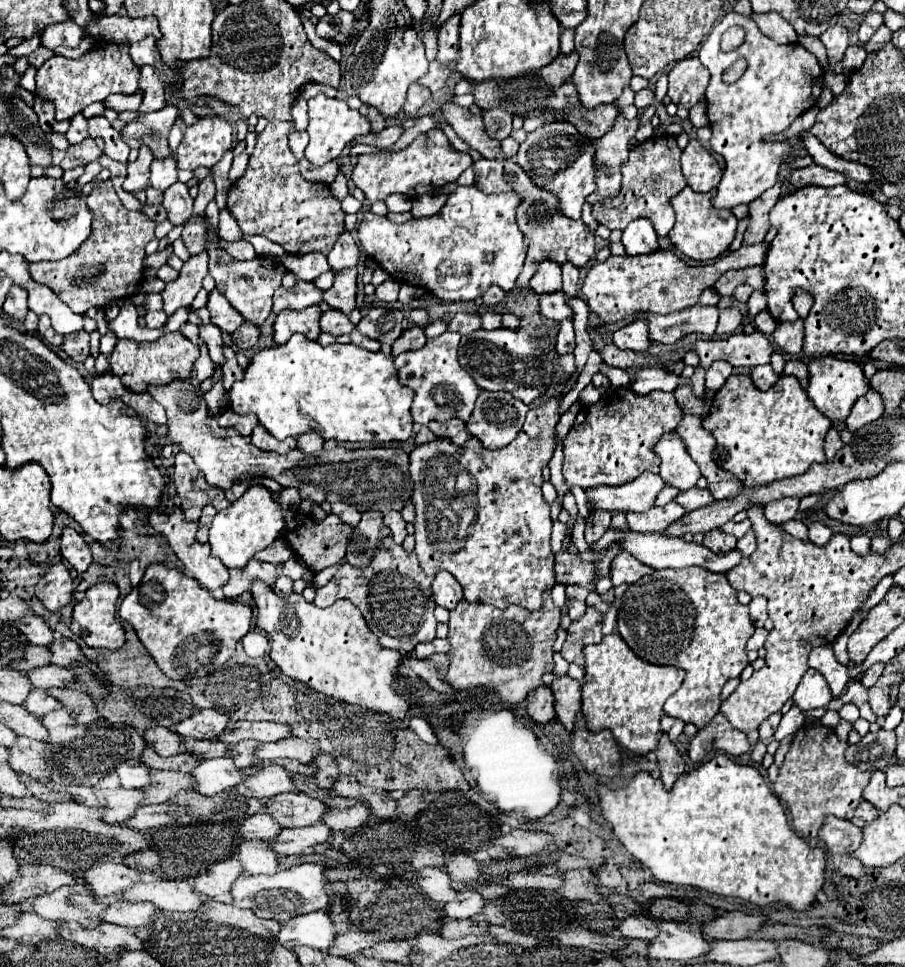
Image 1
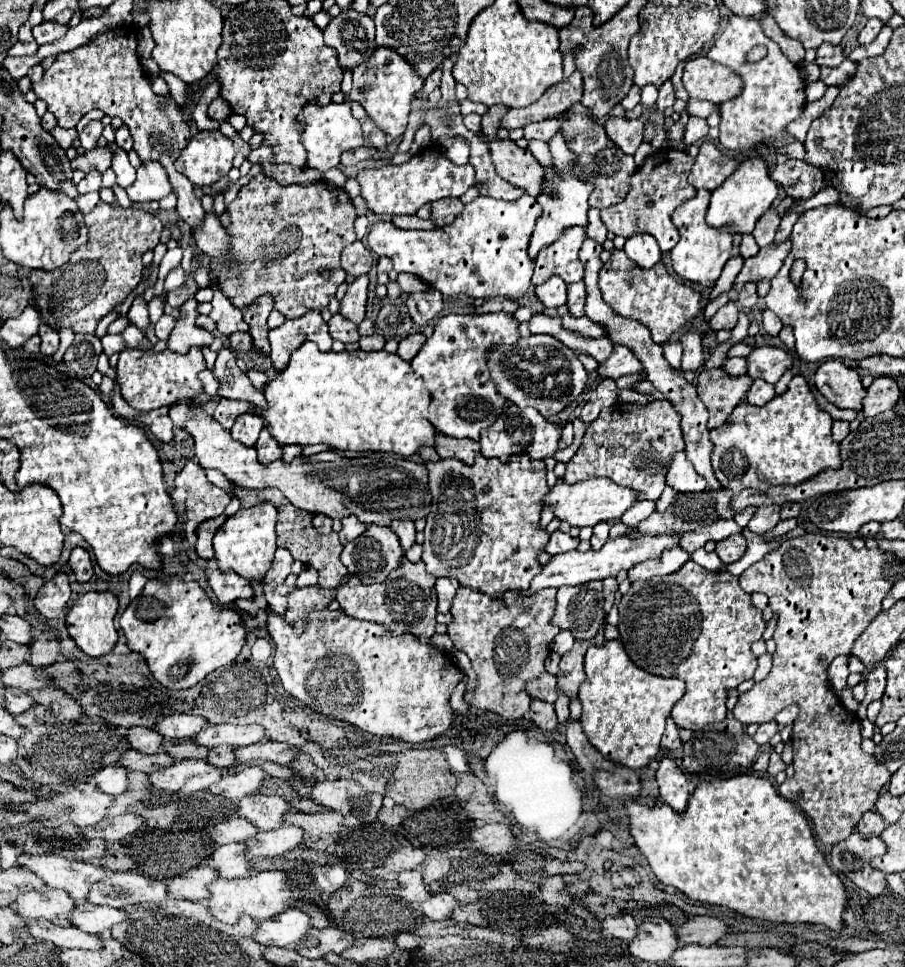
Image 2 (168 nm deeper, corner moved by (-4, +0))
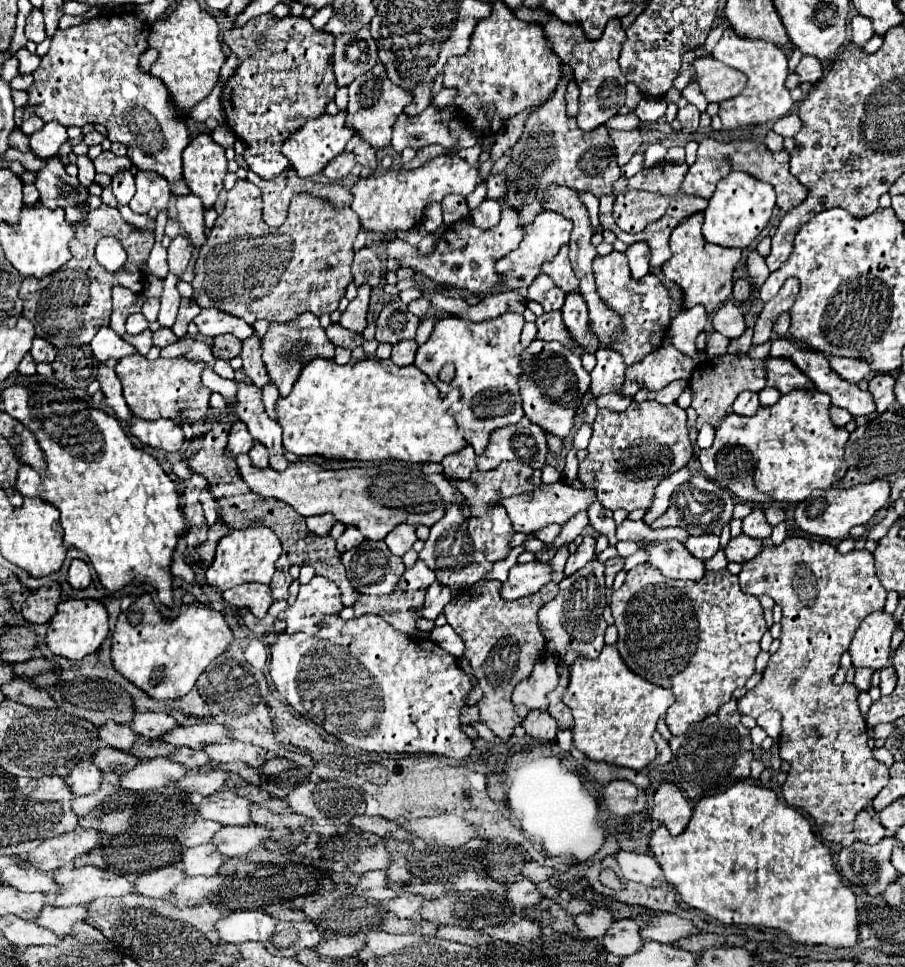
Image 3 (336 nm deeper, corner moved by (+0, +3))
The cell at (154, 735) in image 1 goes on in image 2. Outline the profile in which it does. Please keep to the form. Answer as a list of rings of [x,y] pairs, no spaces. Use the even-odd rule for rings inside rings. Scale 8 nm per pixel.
[[[131,727],[131,729],[127,729],[125,737],[131,743],[131,747],[137,749],[137,751],[141,751],[141,753],[157,753],[157,751],[161,751],[163,737],[157,735],[155,729]]]

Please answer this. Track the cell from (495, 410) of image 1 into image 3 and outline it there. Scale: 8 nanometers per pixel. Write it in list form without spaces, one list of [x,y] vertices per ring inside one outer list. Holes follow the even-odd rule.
[[[529,418],[509,428],[497,428],[489,438],[489,448],[475,458],[479,470],[493,470],[505,460],[517,460],[531,468],[543,468],[547,456],[545,430],[533,424]]]

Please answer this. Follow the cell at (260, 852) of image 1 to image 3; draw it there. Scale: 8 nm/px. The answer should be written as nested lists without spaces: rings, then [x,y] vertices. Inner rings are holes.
[[[209,842],[183,852],[179,866],[185,870],[187,876],[215,876],[223,862],[225,856],[221,856],[221,852],[217,852],[217,848],[213,848],[213,844]]]

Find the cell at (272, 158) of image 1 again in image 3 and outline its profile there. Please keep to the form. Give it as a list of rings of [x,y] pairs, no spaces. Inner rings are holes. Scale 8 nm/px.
[[[237,180],[235,186],[227,192],[227,202],[223,214],[215,220],[215,226],[207,234],[207,242],[199,250],[195,264],[193,300],[201,308],[219,308],[229,312],[247,324],[253,324],[259,318],[269,322],[289,322],[303,312],[313,312],[315,316],[331,314],[337,310],[337,302],[345,296],[345,288],[353,282],[349,264],[353,260],[353,240],[361,224],[357,214],[349,208],[335,208],[333,202],[321,200],[319,196],[297,194],[291,200],[287,220],[279,228],[269,228],[262,218],[261,190],[249,180]]]

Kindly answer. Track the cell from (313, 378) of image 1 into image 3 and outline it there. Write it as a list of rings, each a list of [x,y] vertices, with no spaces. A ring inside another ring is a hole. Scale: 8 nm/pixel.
[[[313,358],[307,364],[303,364],[301,374],[297,378],[297,382],[293,384],[293,392],[289,396],[281,396],[275,404],[275,412],[277,412],[277,422],[283,428],[283,446],[287,452],[293,452],[297,456],[327,456],[327,458],[341,458],[341,460],[405,460],[405,462],[441,462],[443,456],[459,452],[467,442],[457,434],[457,426],[453,422],[453,418],[449,416],[447,404],[445,400],[439,396],[439,390],[435,388],[435,384],[421,372],[417,370],[413,364],[409,366],[397,366],[391,360],[375,360],[375,358],[365,358],[365,360],[351,360],[349,364],[341,366],[335,360],[325,360],[325,358]]]

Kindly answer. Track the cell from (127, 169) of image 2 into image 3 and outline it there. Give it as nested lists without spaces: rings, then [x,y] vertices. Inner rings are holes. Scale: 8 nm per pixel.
[[[131,170],[125,172],[117,172],[117,176],[113,176],[113,194],[117,198],[119,204],[129,204],[129,200],[135,194],[135,184],[133,184],[133,174]]]

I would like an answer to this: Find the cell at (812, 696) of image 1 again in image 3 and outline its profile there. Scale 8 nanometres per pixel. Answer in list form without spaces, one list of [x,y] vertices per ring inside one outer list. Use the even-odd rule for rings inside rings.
[[[765,712],[757,718],[757,724],[773,738],[777,740],[779,738],[779,732],[781,732],[781,714],[779,712]]]

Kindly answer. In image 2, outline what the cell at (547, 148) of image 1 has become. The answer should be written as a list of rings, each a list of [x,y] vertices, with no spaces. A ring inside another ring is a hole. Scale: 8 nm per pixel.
[[[561,133],[553,135],[553,139],[549,139],[549,149],[551,149],[551,155],[553,155],[553,163],[555,163],[555,169],[563,175],[563,177],[557,177],[557,173],[549,173],[549,169],[545,169],[545,195],[541,195],[541,199],[537,199],[537,203],[541,205],[543,213],[541,217],[537,219],[537,225],[533,229],[533,235],[531,235],[531,241],[529,241],[529,257],[535,261],[537,259],[537,253],[545,247],[549,247],[551,243],[557,241],[557,237],[569,229],[569,227],[587,227],[587,199],[593,191],[593,185],[591,183],[585,183],[579,179],[579,167],[575,165],[575,155],[567,149],[567,143],[563,139]]]

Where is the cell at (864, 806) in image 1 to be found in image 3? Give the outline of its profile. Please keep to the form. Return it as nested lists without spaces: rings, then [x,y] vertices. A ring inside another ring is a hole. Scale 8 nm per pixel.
[[[861,810],[855,818],[855,838],[867,844],[875,844],[885,836],[885,828],[881,828],[881,822],[869,812],[869,810]]]

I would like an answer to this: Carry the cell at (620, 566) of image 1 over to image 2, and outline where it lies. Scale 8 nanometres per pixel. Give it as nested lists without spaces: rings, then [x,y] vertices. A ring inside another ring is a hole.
[[[669,547],[657,559],[647,559],[647,561],[633,565],[629,569],[629,581],[651,579],[653,575],[671,575],[671,573],[679,571],[689,559],[691,559],[691,555],[687,551],[683,551],[681,547]]]

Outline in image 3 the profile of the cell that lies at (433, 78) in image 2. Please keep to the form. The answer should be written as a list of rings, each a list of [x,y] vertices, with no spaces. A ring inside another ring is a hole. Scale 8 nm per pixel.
[[[419,84],[415,90],[413,90],[413,102],[417,104],[417,112],[425,110],[425,106],[431,104],[431,86],[429,84]]]

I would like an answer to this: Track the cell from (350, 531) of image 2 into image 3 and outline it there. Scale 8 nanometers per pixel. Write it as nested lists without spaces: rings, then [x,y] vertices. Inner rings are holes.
[[[347,526],[347,528],[345,528],[345,532],[343,532],[343,536],[337,540],[337,550],[339,550],[339,552],[351,550],[351,548],[359,546],[359,544],[361,544],[361,540],[363,540],[361,532],[359,532],[357,528],[353,528],[353,526]]]

